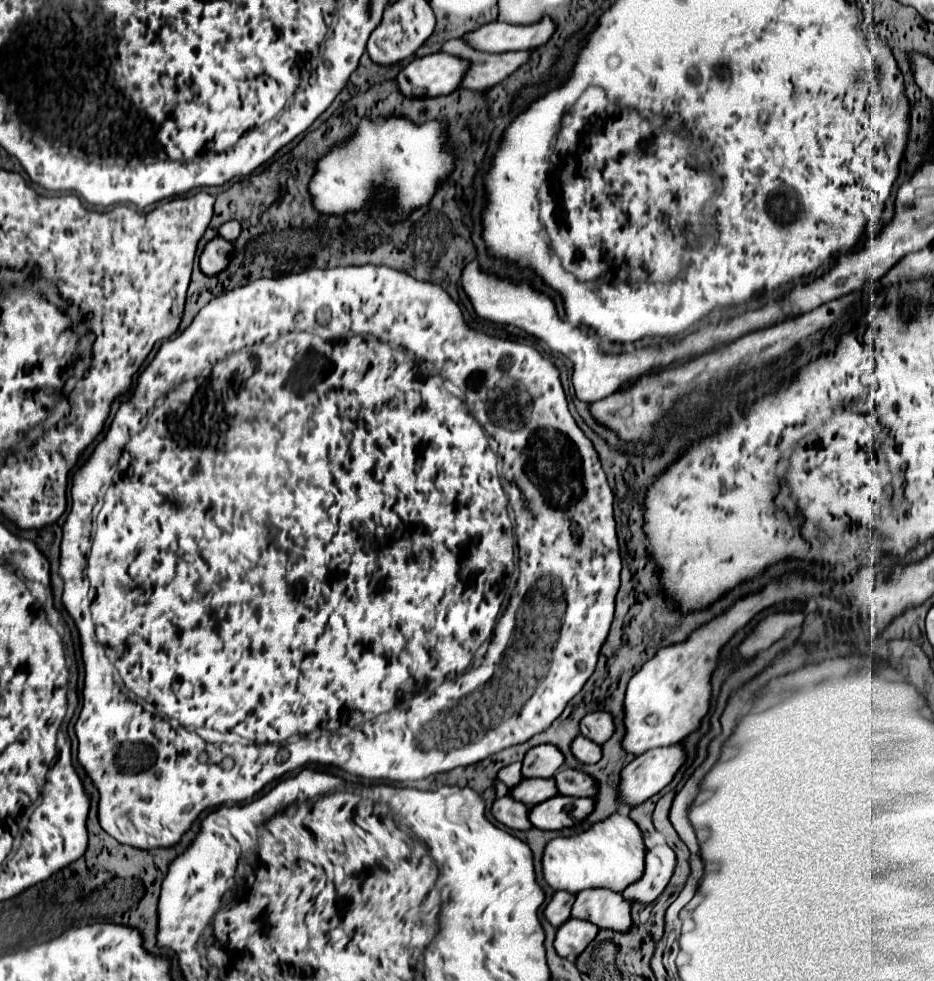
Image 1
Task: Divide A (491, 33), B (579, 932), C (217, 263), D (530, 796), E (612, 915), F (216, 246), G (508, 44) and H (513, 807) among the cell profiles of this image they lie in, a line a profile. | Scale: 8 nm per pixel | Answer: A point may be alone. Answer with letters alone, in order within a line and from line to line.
A G
B
C F
D
E
H

